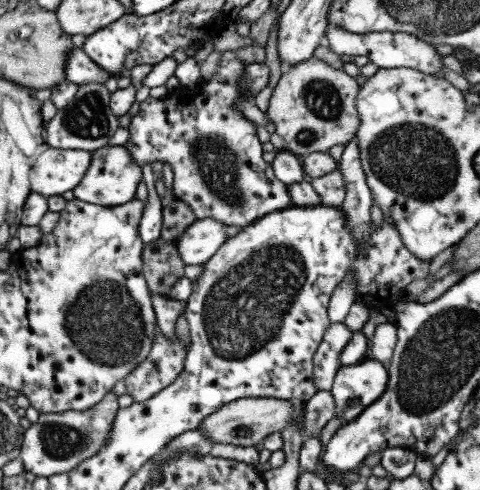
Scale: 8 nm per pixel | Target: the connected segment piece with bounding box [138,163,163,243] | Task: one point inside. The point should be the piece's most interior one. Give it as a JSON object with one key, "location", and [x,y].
{"location":[150,228]}

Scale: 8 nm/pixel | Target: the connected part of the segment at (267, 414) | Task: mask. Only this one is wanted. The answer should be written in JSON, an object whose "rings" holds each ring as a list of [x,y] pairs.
{"rings":[[[241,398],[222,406],[221,409],[206,416],[202,425],[197,428],[213,442],[234,444],[236,446],[255,446],[261,440],[273,433],[282,433],[285,428],[295,427],[301,433],[301,438],[306,440],[305,420],[300,418],[300,408],[294,406],[290,399],[279,398]]]}

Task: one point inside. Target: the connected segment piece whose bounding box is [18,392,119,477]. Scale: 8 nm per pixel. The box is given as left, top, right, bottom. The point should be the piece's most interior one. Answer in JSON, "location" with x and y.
{"location":[58,442]}

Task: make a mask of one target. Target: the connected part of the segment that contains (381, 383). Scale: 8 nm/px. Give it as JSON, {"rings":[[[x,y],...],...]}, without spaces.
{"rings":[[[376,359],[340,366],[332,384],[334,416],[341,416],[343,424],[354,421],[365,408],[374,404],[388,386],[386,364]]]}

